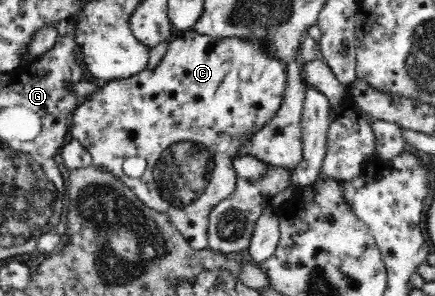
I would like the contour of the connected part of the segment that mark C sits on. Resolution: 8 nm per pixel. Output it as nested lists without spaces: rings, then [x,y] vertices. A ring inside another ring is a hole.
[[[184,31],[179,32],[176,38],[170,42],[166,54],[158,66],[154,66],[151,71],[150,68],[146,67],[137,73],[129,78],[110,80],[108,84],[104,84],[102,88],[98,87],[96,92],[83,98],[72,111],[69,120],[69,134],[72,134],[72,138],[79,140],[80,144],[86,148],[92,156],[93,165],[96,168],[101,168],[118,177],[148,207],[156,209],[158,212],[168,213],[172,223],[178,227],[178,231],[182,233],[188,244],[193,249],[203,252],[209,248],[210,212],[219,202],[226,200],[234,192],[237,172],[233,167],[233,160],[236,159],[236,150],[238,150],[239,144],[245,141],[256,129],[259,129],[273,115],[280,104],[282,94],[284,94],[284,84],[286,84],[284,64],[270,59],[270,55],[264,49],[260,49],[260,45],[256,45],[256,43],[244,43],[236,37],[234,39],[212,39],[210,36]],[[130,157],[140,157],[146,160],[147,167],[139,178],[130,177],[123,171],[123,163]]]

